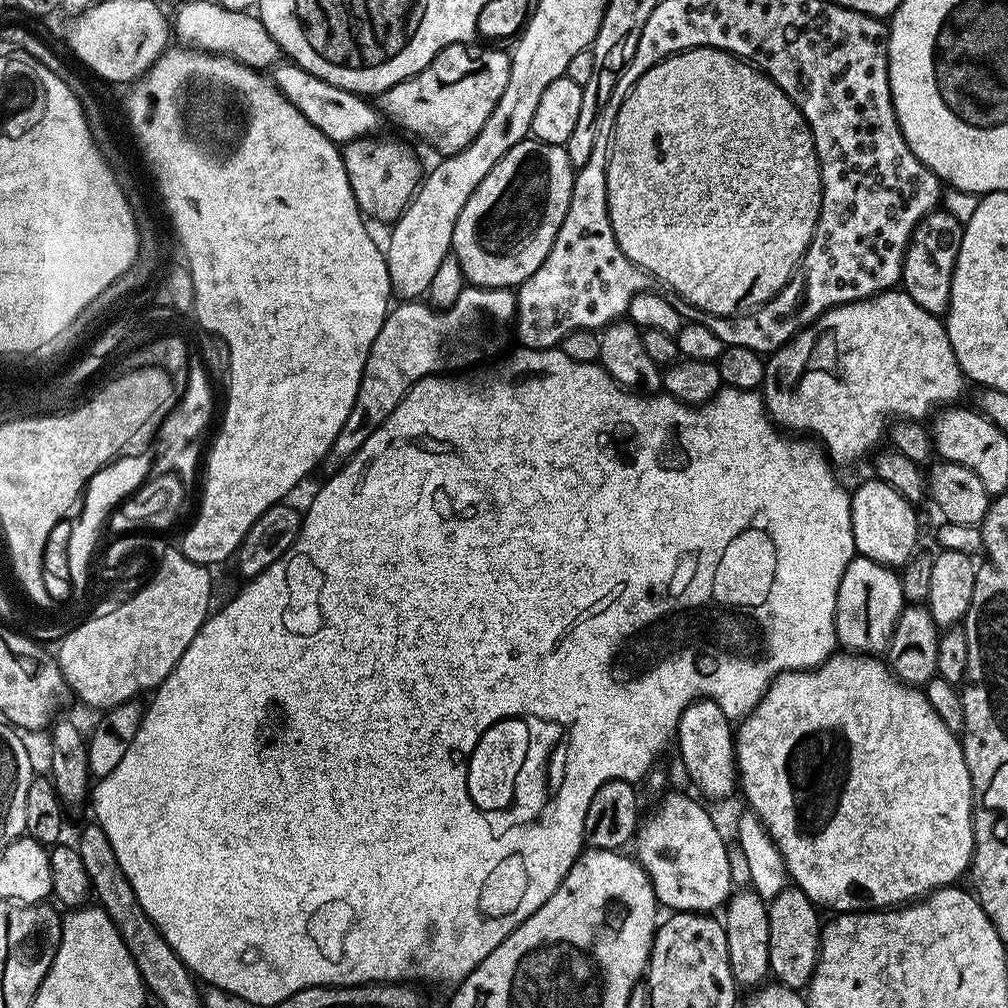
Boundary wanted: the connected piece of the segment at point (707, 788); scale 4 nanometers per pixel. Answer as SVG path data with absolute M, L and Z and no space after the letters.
M696 700L682 712L676 734L682 764L695 786L712 800L730 797L738 786L734 726L725 711L713 700Z

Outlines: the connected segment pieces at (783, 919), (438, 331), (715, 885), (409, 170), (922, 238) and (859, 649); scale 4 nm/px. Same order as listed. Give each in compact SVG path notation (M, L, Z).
M786 886L768 904L770 922L770 972L786 988L807 989L820 957L821 913L810 897L795 886Z
M465 286L464 289L462 290L462 294L458 294L458 298L455 300L452 305L450 305L448 308L443 309L443 310L437 310L432 307L431 304L427 302L400 302L397 303L397 308L396 305L389 311L387 318L382 322L382 330L378 330L378 338L374 338L374 346L370 346L370 354L366 358L366 366L364 367L364 373L362 374L362 382L358 386L358 398L354 398L354 406L350 406L350 418L346 418L346 426L342 426L342 430L338 432L338 438L334 442L334 446L329 450L327 457L326 457L326 464L329 469L335 470L340 467L341 464L344 464L347 462L351 456L353 456L356 451L358 451L362 445L366 442L366 438L370 438L370 434L374 434L374 430L378 430L378 426L382 426L382 422L386 422L386 418L390 418L390 414L395 410L395 408L398 406L398 402L402 402L404 400L404 395L407 394L408 391L411 390L416 383L418 383L419 380L424 380L428 376L435 376L437 374L444 374L447 373L449 370L456 370L452 368L468 368L471 366L471 364L476 364L479 362L479 360L488 360L491 358L492 355L495 354L495 352L500 352L503 350L504 347L507 346L508 344L508 339L511 341L514 336L514 321L516 318L516 293L515 291L509 290L507 288L477 288L475 286Z
M671 792L661 795L660 805L643 817L634 837L635 859L646 870L656 899L663 907L665 904L668 910L677 912L715 913L727 905L734 891L732 860L724 836L698 801Z
M365 138L343 145L342 155L346 174L350 178L350 190L356 204L365 217L395 222L407 208L422 183L420 160L404 144L396 140Z
M933 210L920 221L914 239L904 258L904 275L902 277L903 291L907 292L922 310L933 314L944 314L948 311L950 302L950 284L952 271L958 258L958 250L962 242L964 224L956 216L948 212Z
M859 554L853 556L846 574L842 574L842 582L838 584L836 595L836 638L839 647L857 654L887 653L896 623L905 607L903 582L893 569Z

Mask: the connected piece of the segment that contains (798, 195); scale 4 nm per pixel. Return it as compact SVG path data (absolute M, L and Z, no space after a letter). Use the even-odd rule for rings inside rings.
M688 48L685 52L667 56L665 60L658 61L654 67L646 70L646 74L642 74L642 78L638 78L636 85L629 90L628 97L617 107L616 121L612 127L612 147L608 150L606 194L608 195L608 217L610 218L610 226L614 230L614 238L622 250L622 254L626 254L626 258L630 262L634 262L636 267L647 273L649 277L655 278L657 276L662 283L669 284L686 303L693 304L700 311L700 314L736 318L741 314L748 314L753 310L760 310L756 308L762 307L761 309L763 309L765 306L771 305L772 301L787 289L790 281L795 277L792 275L795 274L796 268L798 272L798 265L803 261L807 253L812 236L816 233L816 223L820 217L820 203L822 202L820 160L816 157L816 144L812 141L812 132L808 129L804 115L800 113L796 103L770 77L764 75L759 68L753 66L749 61L735 57L731 52L723 52L721 48Z

